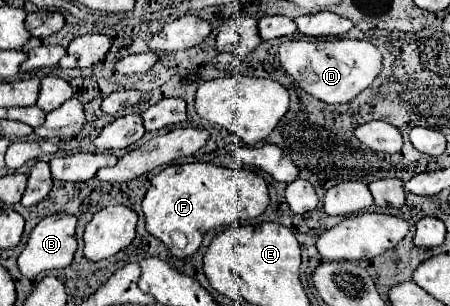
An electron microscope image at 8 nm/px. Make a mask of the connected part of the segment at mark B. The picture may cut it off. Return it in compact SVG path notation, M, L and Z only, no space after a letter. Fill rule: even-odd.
M56 212L56 214L50 214L46 218L42 218L36 228L32 230L22 254L18 256L18 268L20 272L34 280L40 272L46 272L46 270L60 270L60 268L66 268L70 266L72 258L74 258L74 252L76 252L76 216L72 214L66 214L66 212Z

